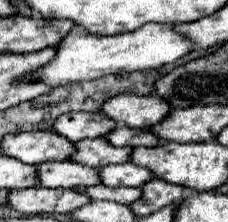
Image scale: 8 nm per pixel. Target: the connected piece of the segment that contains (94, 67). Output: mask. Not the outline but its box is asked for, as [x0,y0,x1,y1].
[24,24,190,88]

